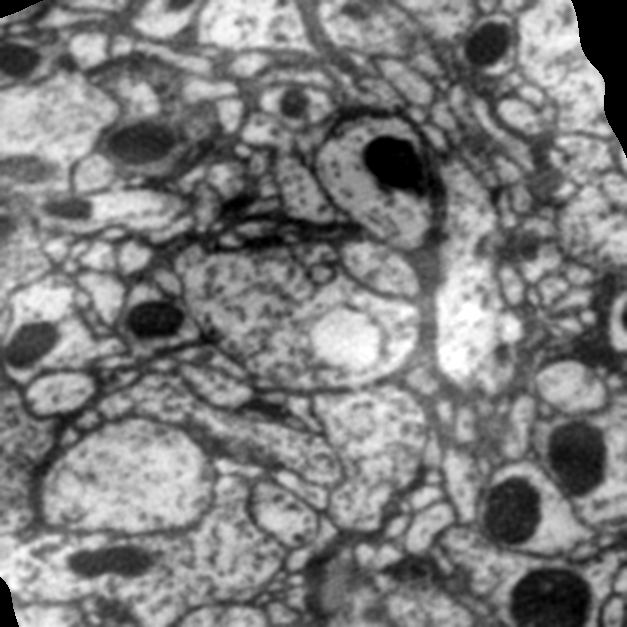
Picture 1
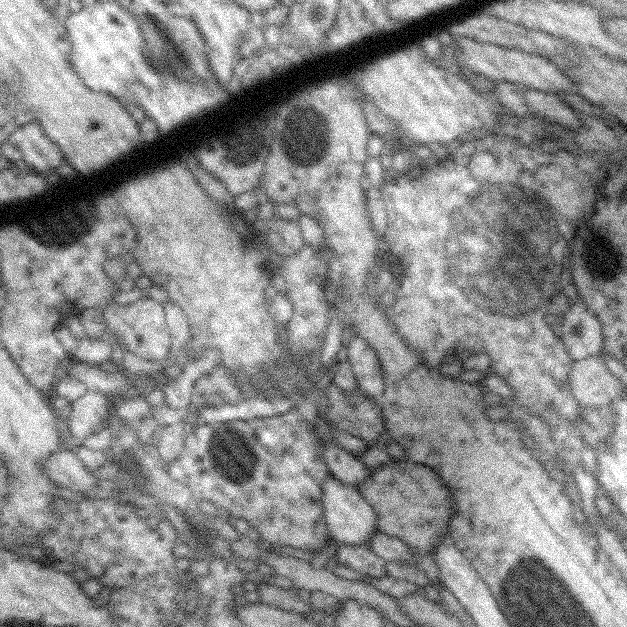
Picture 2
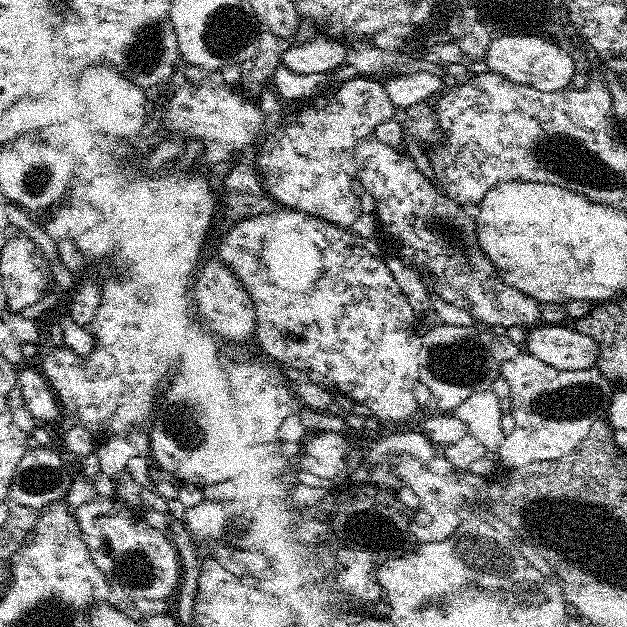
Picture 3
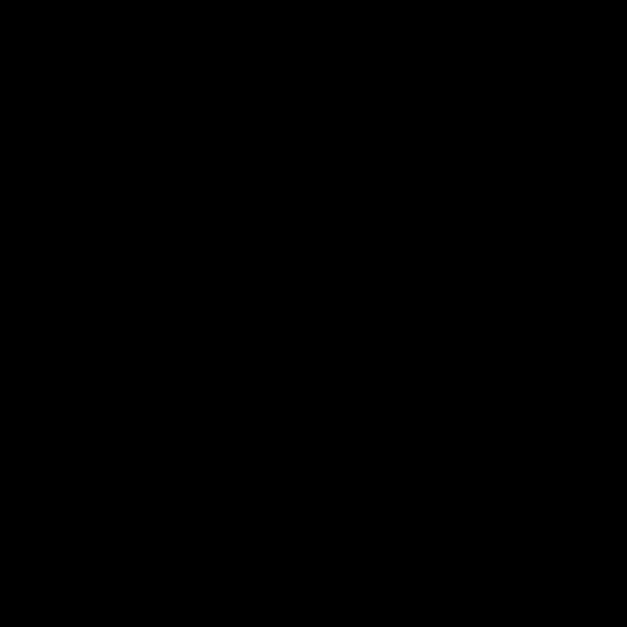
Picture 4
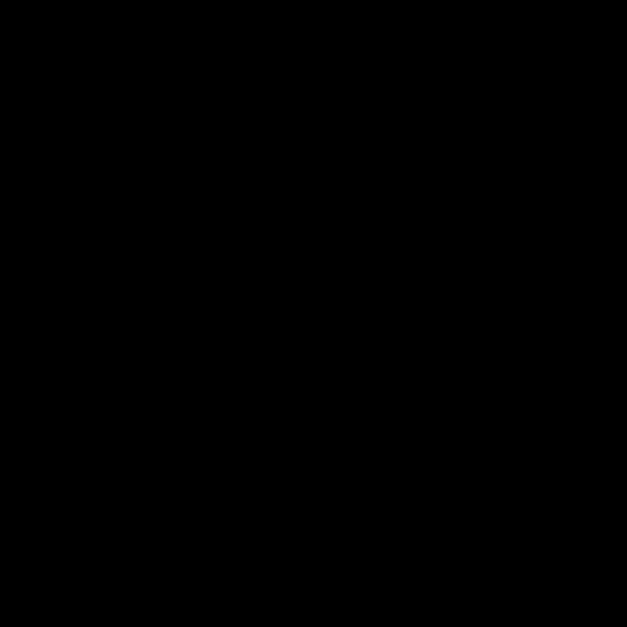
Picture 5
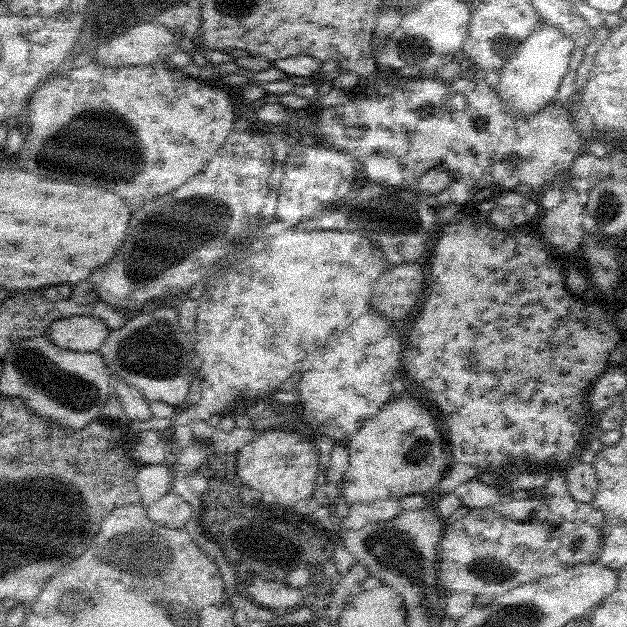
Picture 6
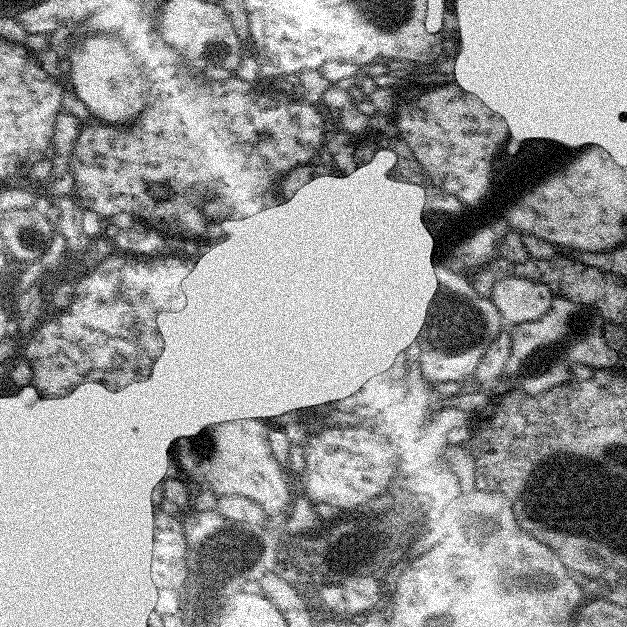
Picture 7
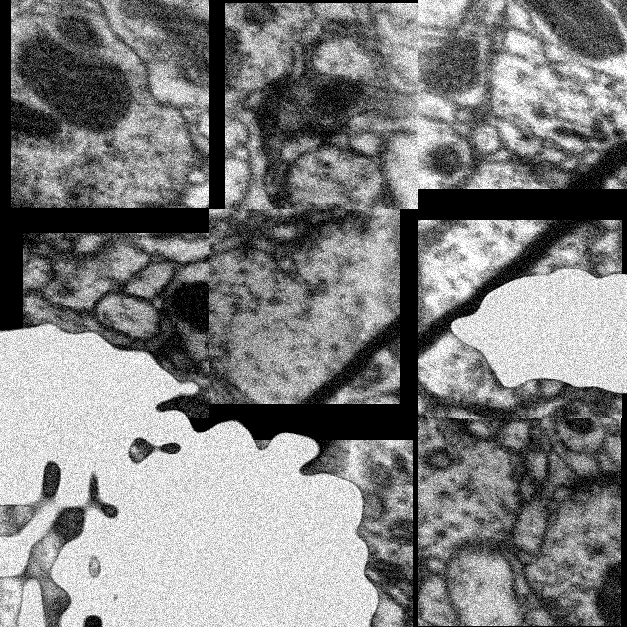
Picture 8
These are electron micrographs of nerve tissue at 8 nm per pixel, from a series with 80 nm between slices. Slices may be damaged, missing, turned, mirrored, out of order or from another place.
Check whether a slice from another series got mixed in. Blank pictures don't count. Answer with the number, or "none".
2

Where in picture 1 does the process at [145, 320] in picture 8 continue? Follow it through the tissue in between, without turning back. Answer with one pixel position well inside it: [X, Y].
[60, 392]

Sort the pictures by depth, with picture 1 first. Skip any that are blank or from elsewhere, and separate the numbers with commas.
1, 3, 6, 7, 8

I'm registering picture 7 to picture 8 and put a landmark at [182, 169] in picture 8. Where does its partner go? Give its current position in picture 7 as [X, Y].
[472, 438]

